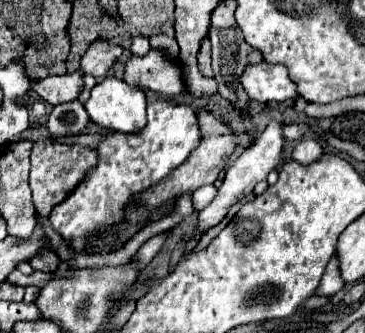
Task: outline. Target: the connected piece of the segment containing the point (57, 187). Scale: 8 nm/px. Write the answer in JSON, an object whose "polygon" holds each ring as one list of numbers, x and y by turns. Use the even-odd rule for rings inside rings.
{"polygon":[[42,140,36,142,30,154,30,188,32,188,32,202,40,216,48,216,54,204,62,202,66,198,66,192,78,184,78,176,82,176,82,168,90,168,94,164,94,150,78,146,78,144,66,144,66,142,54,142,54,140]]}

